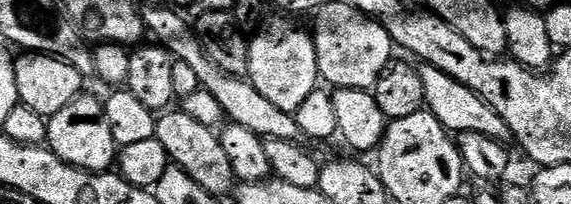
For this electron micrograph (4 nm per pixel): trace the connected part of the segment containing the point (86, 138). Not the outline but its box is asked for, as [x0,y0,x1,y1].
[45,94,120,172]

